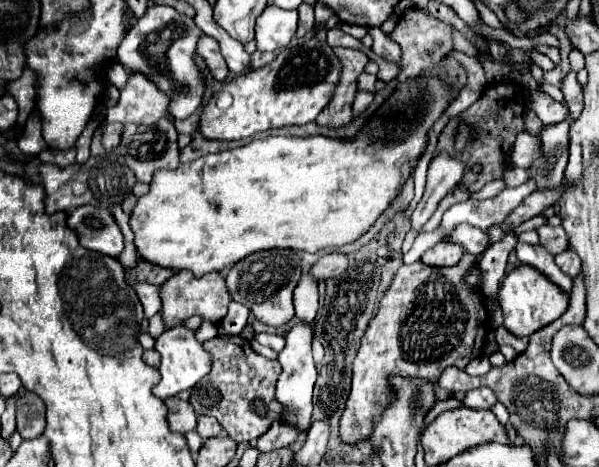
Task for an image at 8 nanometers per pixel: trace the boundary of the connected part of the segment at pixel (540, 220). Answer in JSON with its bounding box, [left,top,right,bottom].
[515,215,547,236]

